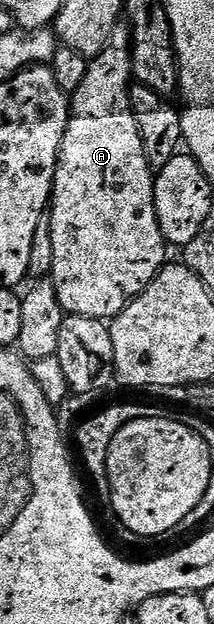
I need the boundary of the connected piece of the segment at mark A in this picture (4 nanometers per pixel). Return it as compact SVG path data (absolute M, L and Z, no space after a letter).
M122 20L116 25L114 32L110 32L110 40L106 40L106 48L102 48L102 52L98 52L98 56L89 61L86 80L82 80L81 86L70 95L72 114L68 117L68 127L60 145L60 159L56 165L50 217L47 219L48 226L52 229L52 243L54 244L54 264L52 265L50 281L58 292L58 300L62 304L65 315L90 316L91 318L103 318L105 320L118 317L154 281L158 272L166 265L167 258L164 257L170 253L170 247L165 242L162 236L162 228L158 224L158 212L154 208L154 184L156 183L154 171L152 165L148 163L142 132L138 128L138 120L132 111L133 85L132 27L128 25L127 21Z

